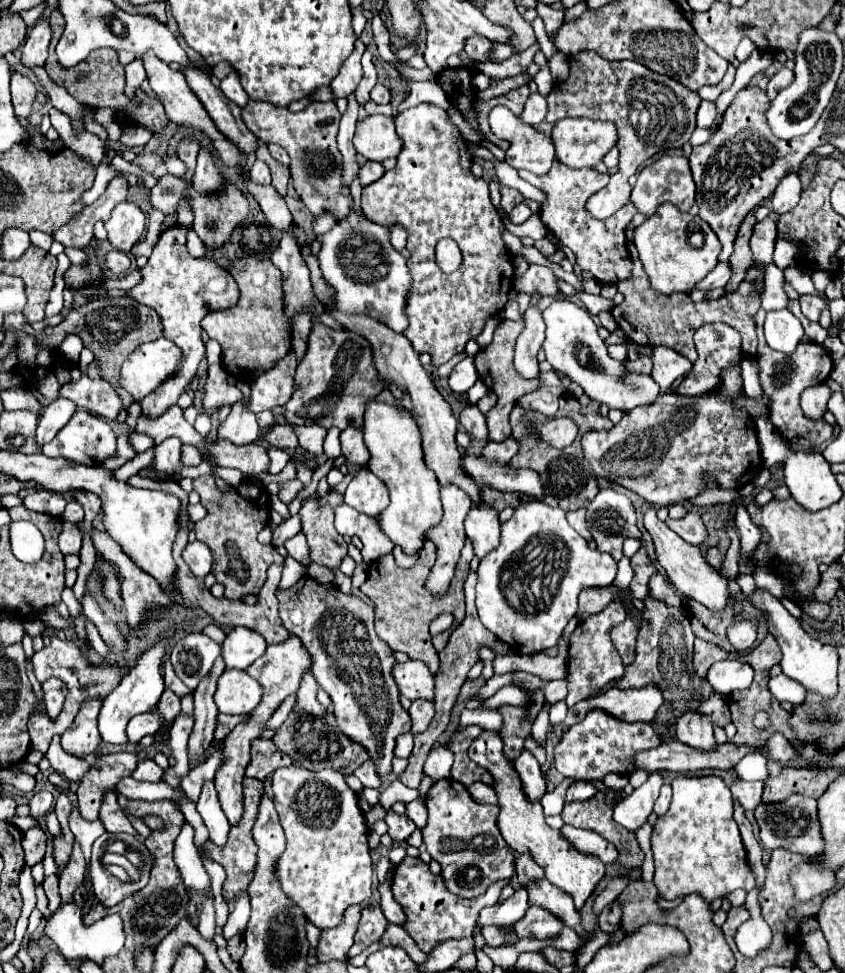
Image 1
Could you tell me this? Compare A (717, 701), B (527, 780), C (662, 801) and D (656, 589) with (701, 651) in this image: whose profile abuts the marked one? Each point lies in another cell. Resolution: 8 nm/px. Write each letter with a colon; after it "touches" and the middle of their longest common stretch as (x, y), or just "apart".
A: touches (692, 661)
B: apart
C: apart
D: apart

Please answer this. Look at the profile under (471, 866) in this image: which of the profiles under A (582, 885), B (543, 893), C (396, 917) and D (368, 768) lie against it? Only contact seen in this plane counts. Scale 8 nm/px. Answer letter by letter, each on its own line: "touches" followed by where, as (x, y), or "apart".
A: touches (500, 831)
B: apart
C: apart
D: apart

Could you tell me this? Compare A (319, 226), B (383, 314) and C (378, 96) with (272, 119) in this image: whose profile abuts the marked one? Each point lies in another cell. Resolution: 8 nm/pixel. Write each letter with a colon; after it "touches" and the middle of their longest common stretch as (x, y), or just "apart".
A: touches (329, 211)
B: touches (348, 213)
C: apart

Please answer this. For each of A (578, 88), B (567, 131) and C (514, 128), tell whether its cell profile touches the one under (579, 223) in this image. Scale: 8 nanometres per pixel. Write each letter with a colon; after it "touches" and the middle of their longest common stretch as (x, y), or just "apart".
A: touches (597, 192)
B: touches (572, 168)
C: touches (537, 174)

